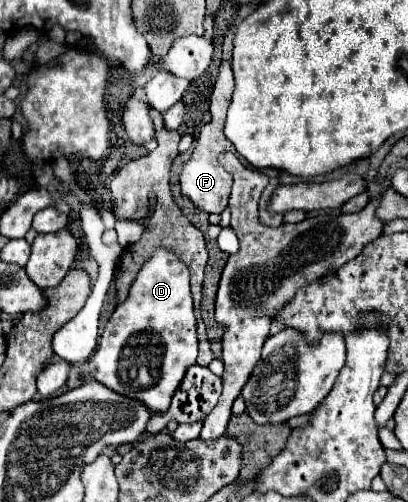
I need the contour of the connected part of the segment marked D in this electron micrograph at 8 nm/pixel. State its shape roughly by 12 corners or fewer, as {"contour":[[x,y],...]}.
{"contour":[[157,248],[89,372],[167,412],[195,360],[189,270]]}

